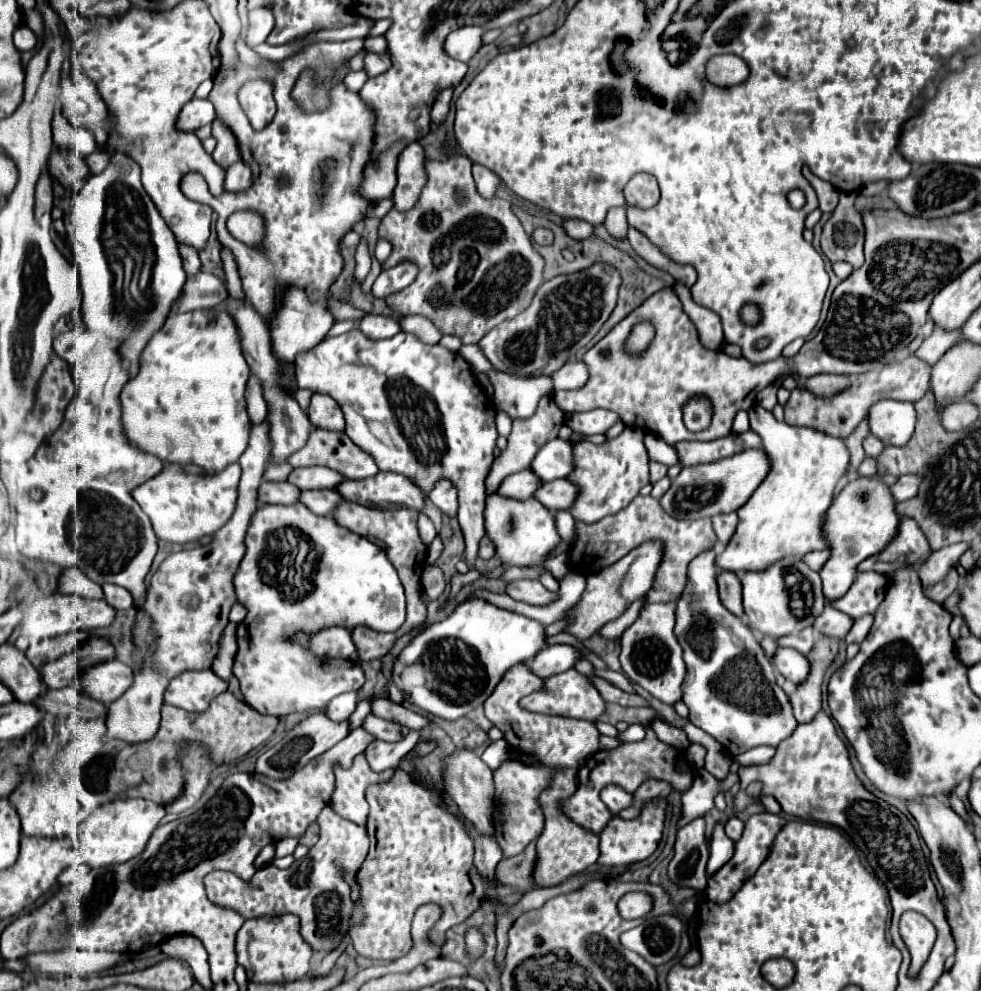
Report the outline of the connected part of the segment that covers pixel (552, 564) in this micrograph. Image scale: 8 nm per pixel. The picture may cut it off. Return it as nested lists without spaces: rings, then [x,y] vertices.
[[[562,553],[550,561],[546,561],[546,569],[552,571],[552,575],[556,579],[560,579],[562,575],[566,575],[570,571],[570,565],[568,565],[568,553]]]

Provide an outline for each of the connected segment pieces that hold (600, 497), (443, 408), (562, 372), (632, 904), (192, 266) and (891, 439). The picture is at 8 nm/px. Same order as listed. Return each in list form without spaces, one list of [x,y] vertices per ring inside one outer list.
[[[626,425],[624,431],[610,441],[604,441],[602,445],[580,441],[574,445],[576,451],[576,471],[568,477],[574,481],[580,489],[580,495],[576,499],[576,505],[572,505],[570,513],[578,521],[594,523],[606,515],[618,513],[624,509],[638,491],[650,483],[648,475],[648,453],[644,447],[644,433],[640,427]]]
[[[352,329],[344,335],[324,339],[312,351],[304,351],[296,357],[296,381],[298,387],[328,393],[338,401],[344,411],[346,434],[360,449],[374,457],[380,471],[392,471],[406,475],[414,483],[430,493],[440,477],[450,479],[458,489],[457,519],[466,539],[466,565],[474,569],[478,559],[478,543],[484,537],[484,507],[486,507],[486,477],[494,463],[494,449],[498,431],[494,425],[496,409],[492,401],[480,389],[470,365],[454,351],[448,351],[440,343],[422,343],[412,333],[400,333],[392,339],[370,341],[360,329]]]
[[[568,361],[564,367],[554,371],[550,375],[554,391],[558,389],[578,389],[586,383],[588,379],[588,369],[582,361]]]
[[[628,893],[618,903],[620,915],[626,919],[638,919],[652,909],[652,897],[646,893]]]
[[[180,245],[180,253],[182,253],[182,259],[184,259],[184,267],[186,267],[186,273],[192,277],[192,275],[198,275],[200,273],[200,259],[198,259],[198,253],[194,253],[190,247],[182,247]]]
[[[884,399],[870,407],[868,427],[884,445],[902,447],[914,433],[916,411],[912,403]]]

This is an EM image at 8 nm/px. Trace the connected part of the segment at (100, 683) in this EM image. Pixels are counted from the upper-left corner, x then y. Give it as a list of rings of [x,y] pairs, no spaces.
[[[112,659],[112,661],[92,667],[92,671],[86,671],[84,675],[80,675],[76,685],[82,691],[88,691],[88,695],[92,695],[92,699],[100,699],[102,703],[112,703],[118,697],[122,697],[128,691],[128,687],[132,687],[134,677],[136,677],[134,667],[130,667],[118,659]]]

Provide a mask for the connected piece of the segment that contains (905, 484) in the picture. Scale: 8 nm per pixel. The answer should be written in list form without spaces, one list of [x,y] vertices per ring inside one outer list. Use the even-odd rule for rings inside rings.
[[[902,475],[902,477],[898,477],[898,481],[890,487],[890,495],[892,495],[894,503],[906,501],[912,495],[916,495],[918,485],[920,485],[920,477],[918,475]]]

